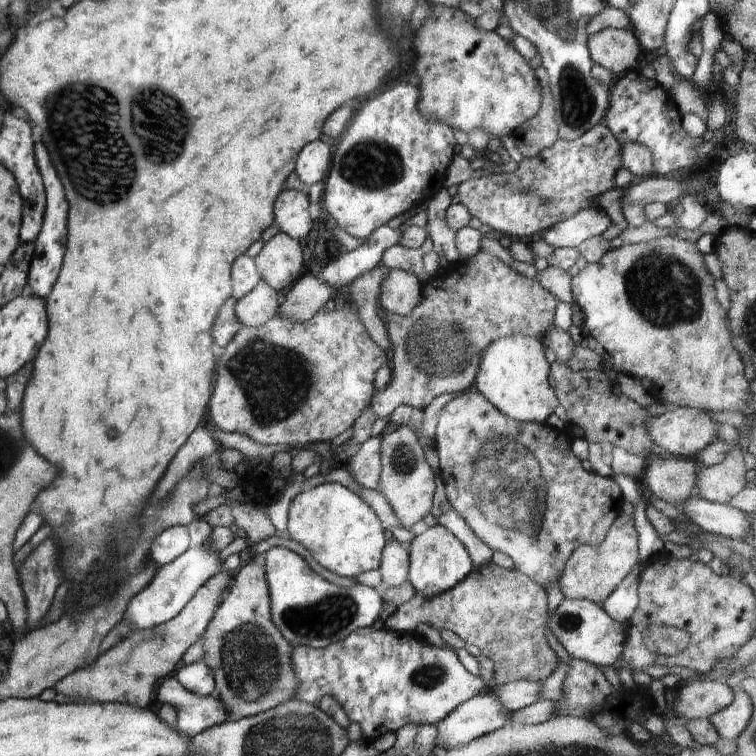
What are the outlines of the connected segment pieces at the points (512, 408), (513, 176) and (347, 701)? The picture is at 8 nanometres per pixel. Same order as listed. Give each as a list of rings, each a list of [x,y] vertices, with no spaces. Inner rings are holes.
[[[510,335],[491,342],[482,351],[474,388],[503,415],[527,423],[546,423],[559,405],[546,361],[545,339],[532,335]]]
[[[603,123],[592,125],[583,135],[576,140],[567,141],[558,138],[550,147],[545,148],[533,157],[523,157],[518,168],[511,173],[496,173],[490,176],[472,178],[459,184],[458,195],[462,203],[470,212],[476,216],[482,224],[488,224],[494,230],[514,238],[534,238],[542,236],[547,228],[554,226],[558,221],[576,214],[580,209],[598,207],[592,203],[592,198],[616,188],[615,174],[622,167],[621,142],[610,132]]]
[[[381,624],[359,628],[344,640],[329,644],[323,649],[293,645],[291,661],[293,673],[299,680],[299,687],[293,698],[318,705],[322,697],[330,695],[342,705],[350,722],[356,722],[362,727],[363,738],[369,742],[386,732],[396,732],[406,723],[436,724],[457,706],[487,689],[487,684],[480,675],[472,675],[460,663],[454,649],[430,645],[414,632],[395,633]]]

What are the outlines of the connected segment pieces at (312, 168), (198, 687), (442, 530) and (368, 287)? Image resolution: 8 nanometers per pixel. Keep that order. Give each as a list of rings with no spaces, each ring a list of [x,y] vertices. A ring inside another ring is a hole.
[[[320,140],[310,142],[302,148],[296,158],[296,174],[298,178],[309,187],[312,184],[324,183],[324,178],[329,172],[331,158],[330,145]]]
[[[201,660],[182,666],[175,678],[186,690],[197,696],[208,697],[216,693],[214,675]]]
[[[437,525],[416,535],[410,543],[409,569],[407,581],[415,594],[437,597],[462,582],[474,568],[465,546],[446,527]]]
[[[378,265],[359,276],[348,286],[345,299],[350,298],[357,306],[357,313],[368,334],[384,351],[390,344],[387,326],[381,314],[379,296],[381,286],[391,271],[387,266]]]

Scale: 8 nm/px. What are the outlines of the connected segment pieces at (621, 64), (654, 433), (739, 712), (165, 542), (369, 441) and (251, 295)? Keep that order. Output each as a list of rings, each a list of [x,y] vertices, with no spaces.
[[[606,27],[587,38],[587,47],[594,64],[614,74],[622,74],[636,66],[641,45],[632,28]]]
[[[674,407],[671,411],[659,416],[651,416],[647,423],[647,429],[653,438],[654,444],[664,448],[667,452],[674,456],[682,456],[682,458],[690,458],[696,456],[703,451],[707,445],[717,440],[715,433],[719,423],[714,421],[708,413],[700,409],[690,407]]]
[[[734,690],[733,701],[724,710],[713,714],[709,721],[714,725],[714,728],[719,734],[720,740],[736,740],[738,735],[746,728],[746,725],[753,717],[753,702],[751,696],[745,690]]]
[[[176,525],[162,531],[152,544],[150,556],[158,566],[168,564],[189,547],[189,532],[186,525]]]
[[[385,431],[380,435],[367,438],[360,446],[358,453],[351,458],[353,478],[364,489],[380,492],[379,478],[381,477],[381,440]]]
[[[266,281],[260,282],[244,298],[236,301],[235,313],[244,327],[259,327],[277,315],[278,294]]]

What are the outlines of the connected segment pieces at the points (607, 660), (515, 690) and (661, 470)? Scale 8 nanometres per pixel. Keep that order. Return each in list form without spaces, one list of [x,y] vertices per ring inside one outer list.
[[[564,599],[549,614],[547,626],[570,657],[604,668],[620,664],[627,639],[626,627],[616,622],[602,606],[586,599]]]
[[[510,681],[490,690],[497,694],[508,712],[513,712],[542,700],[540,692],[544,682]]]
[[[652,457],[641,482],[646,482],[652,491],[652,496],[670,502],[677,507],[682,506],[691,496],[697,495],[697,471],[695,460],[678,460],[678,458]]]

